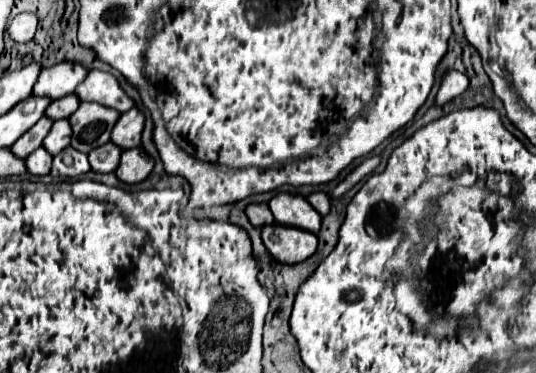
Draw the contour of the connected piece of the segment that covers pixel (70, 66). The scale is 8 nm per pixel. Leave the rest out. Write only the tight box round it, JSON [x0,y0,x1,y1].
[33,62,89,100]

